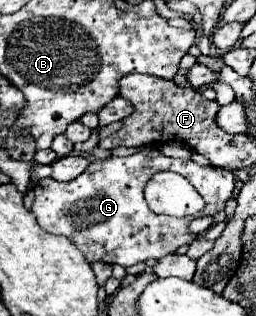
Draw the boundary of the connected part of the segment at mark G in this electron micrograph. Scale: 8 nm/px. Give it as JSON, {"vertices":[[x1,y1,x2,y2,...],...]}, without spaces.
{"vertices":[[146,149,146,151,140,151,140,153,130,155,130,157,110,157,110,159,104,159,104,161,92,161,88,171,82,173,80,177,76,177,70,183,60,183,60,181,50,179,50,177,40,179,36,183,36,187,34,187,36,199,34,199,32,211,38,217,40,227,44,227,48,233,64,235,70,241,74,241,82,249,82,253,86,255,88,263,102,261,102,263,110,263,110,265,118,263,122,267,130,267,130,265,136,265,136,263,142,263,142,261,148,261,148,259,162,259,164,255,176,253,178,247,190,243,196,237,194,233,188,231,188,225,190,225,190,221,194,217,176,219,176,217,156,215,156,213,152,213,148,209,148,205,144,201,142,191,144,191,146,181,152,179,152,175,156,175,158,171,164,171,164,169,174,169,176,173,184,175,200,195,204,197,206,207,202,209,200,215,222,211,226,207,226,201,232,197,232,189,234,189,232,171,224,171,224,169,218,169,218,167,212,167,212,165,200,167,190,159,172,159,172,157,162,155,156,149]]}

